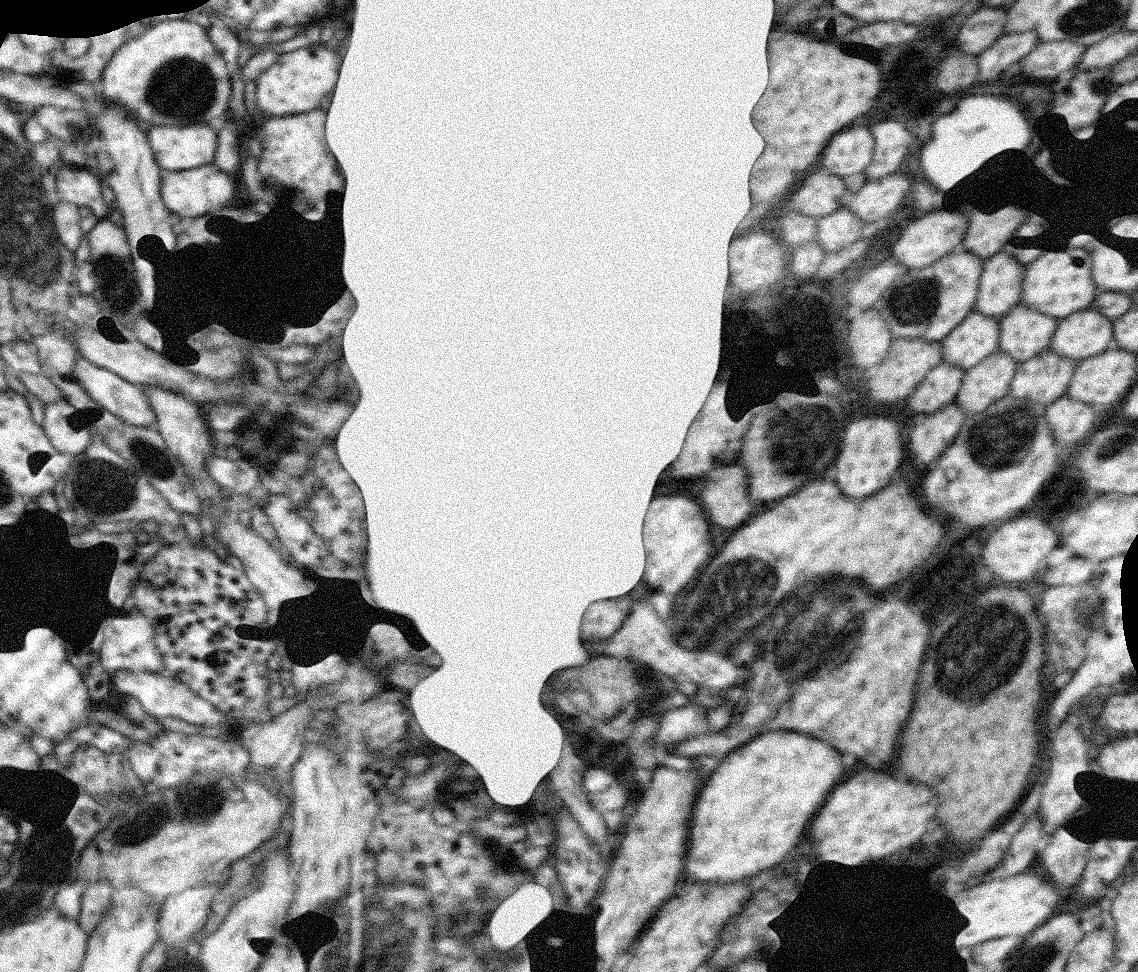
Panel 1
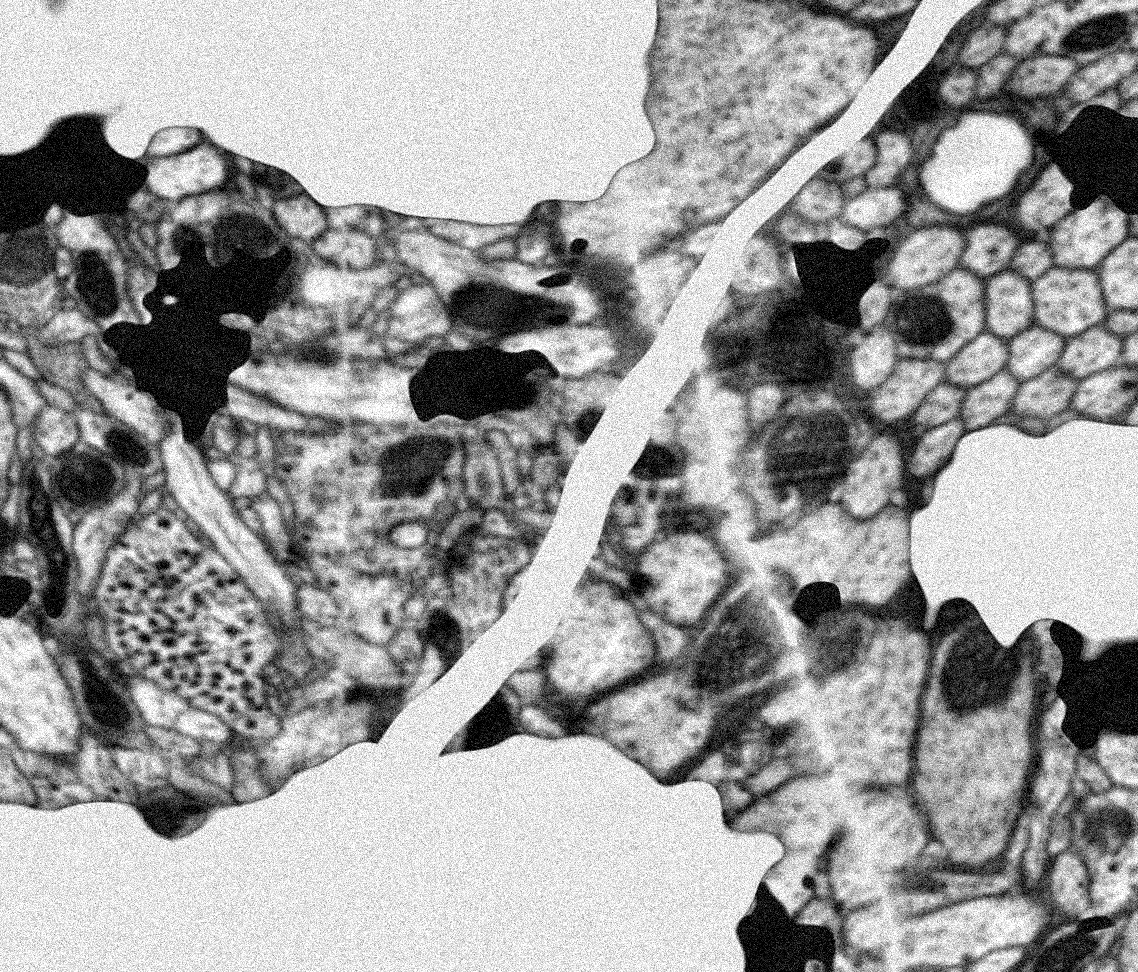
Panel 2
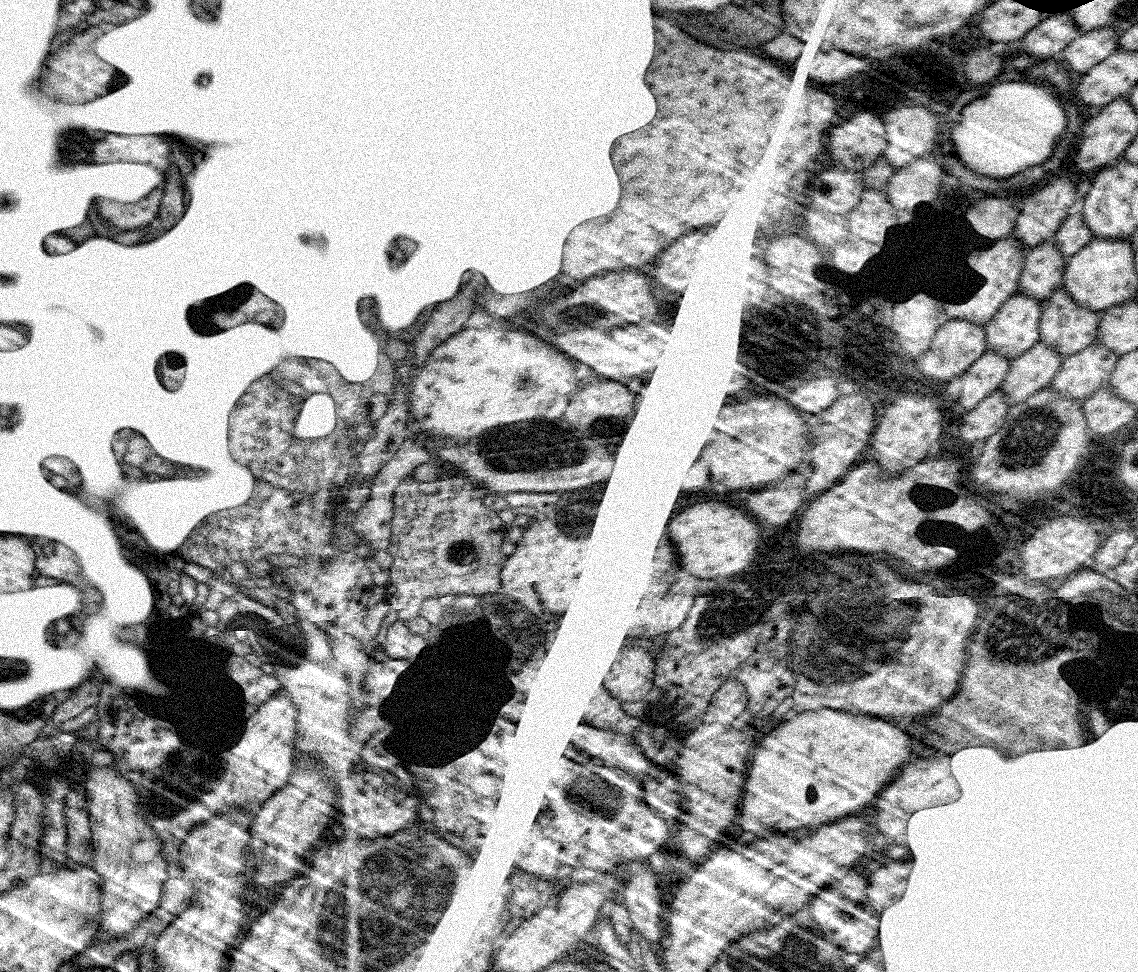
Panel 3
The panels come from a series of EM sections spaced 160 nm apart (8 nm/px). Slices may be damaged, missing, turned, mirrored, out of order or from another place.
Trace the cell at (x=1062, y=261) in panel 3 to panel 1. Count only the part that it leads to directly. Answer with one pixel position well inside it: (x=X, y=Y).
(x=1003, y=285)

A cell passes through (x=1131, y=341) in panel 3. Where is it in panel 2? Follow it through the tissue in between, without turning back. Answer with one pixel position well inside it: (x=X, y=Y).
(x=1096, y=351)

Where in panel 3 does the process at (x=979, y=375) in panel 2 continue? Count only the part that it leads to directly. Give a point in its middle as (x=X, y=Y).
(x=1019, y=328)

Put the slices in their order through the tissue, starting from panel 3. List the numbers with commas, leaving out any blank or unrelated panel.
3, 1, 2

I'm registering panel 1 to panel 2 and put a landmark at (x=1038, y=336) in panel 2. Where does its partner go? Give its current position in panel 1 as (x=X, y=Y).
(x=1019, y=330)

